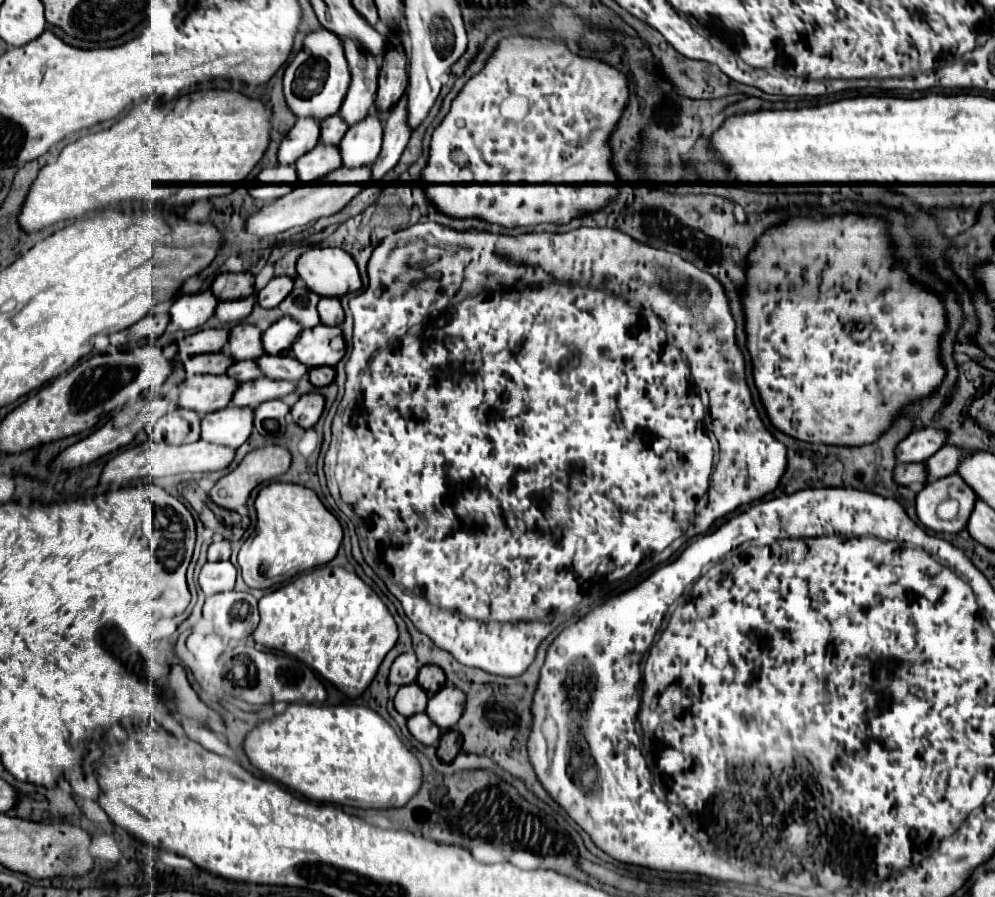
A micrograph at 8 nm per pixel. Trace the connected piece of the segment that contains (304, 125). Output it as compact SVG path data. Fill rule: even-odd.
M298 119L298 123L290 129L290 133L284 137L280 145L280 163L290 165L298 161L304 153L308 153L312 147L316 147L320 139L320 121L312 119Z

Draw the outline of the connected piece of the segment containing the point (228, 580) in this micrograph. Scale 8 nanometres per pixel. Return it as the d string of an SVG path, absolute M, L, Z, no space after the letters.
M230 561L206 563L200 571L198 581L206 597L220 591L230 591L234 589L234 583L236 583L236 567Z

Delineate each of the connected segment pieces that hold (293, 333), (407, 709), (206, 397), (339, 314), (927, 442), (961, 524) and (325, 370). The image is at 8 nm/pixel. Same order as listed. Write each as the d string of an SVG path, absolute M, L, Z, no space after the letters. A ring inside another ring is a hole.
M282 317L270 329L264 331L262 335L264 351L268 355L290 355L292 341L296 341L300 331L302 329L298 321L292 321L292 317Z
M416 683L400 687L394 697L394 709L406 719L416 713L422 713L426 709L426 703L428 703L428 693Z
M194 375L182 383L176 405L184 409L198 411L202 417L224 409L236 393L238 381L232 381L228 375Z
M322 297L318 303L318 313L324 325L340 327L344 323L344 309L338 297Z
M928 427L910 433L900 445L898 445L898 459L902 463L920 463L932 457L940 447L944 447L948 441L948 431L938 427Z
M954 473L936 481L928 481L916 497L916 511L918 511L920 521L928 529L938 531L938 533L958 533L966 527L968 517L972 515L974 503L976 503L976 493L972 493L972 489L964 485L964 479L958 473ZM946 499L958 501L960 507L958 507L956 519L950 519L950 521L938 519L936 507Z
M314 367L314 369L310 369L308 375L310 375L310 383L314 387L324 387L334 381L336 371L334 371L334 367Z

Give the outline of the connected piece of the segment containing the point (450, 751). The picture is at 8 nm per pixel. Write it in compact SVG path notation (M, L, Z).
M444 731L440 737L440 745L436 749L436 755L442 763L452 763L454 757L460 753L460 745L462 745L462 737L458 731Z

